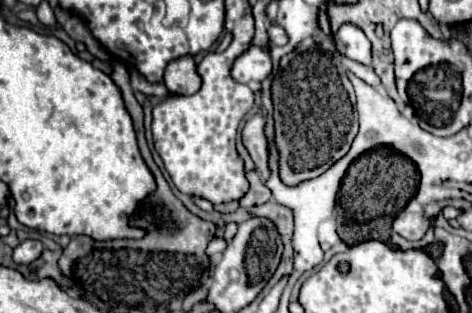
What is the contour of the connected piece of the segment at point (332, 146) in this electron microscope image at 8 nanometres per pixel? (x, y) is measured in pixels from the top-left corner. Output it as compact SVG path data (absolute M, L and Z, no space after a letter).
M300 43L280 59L280 67L272 79L272 103L278 169L282 183L288 187L320 177L348 153L358 133L352 91L344 87L330 59L330 51L322 45Z

